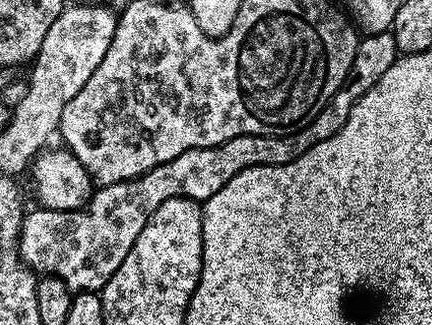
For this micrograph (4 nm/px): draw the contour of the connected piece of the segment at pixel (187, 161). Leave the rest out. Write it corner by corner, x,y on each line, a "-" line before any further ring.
390,31
363,34
346,82
326,102
324,109
320,109
320,113
316,113
316,117
312,117
312,121
299,131
291,135
241,135
215,147
185,151
164,165
148,169
148,173
140,177
98,187
90,196
89,203
79,211
27,210
20,219
22,228
16,231
19,257
39,276
56,275
72,293
101,292
112,273
120,269
120,261
128,257
128,249
132,249
136,237
140,237
140,229
148,225
152,213
156,213
164,201
172,197
209,201
212,193
228,185
228,181
244,169
296,161
296,157
308,153
312,145
340,133
356,101
360,101
360,97
364,97
364,93
368,93
368,89
372,89
372,85
376,85
388,69
392,69
399,57
398,46

